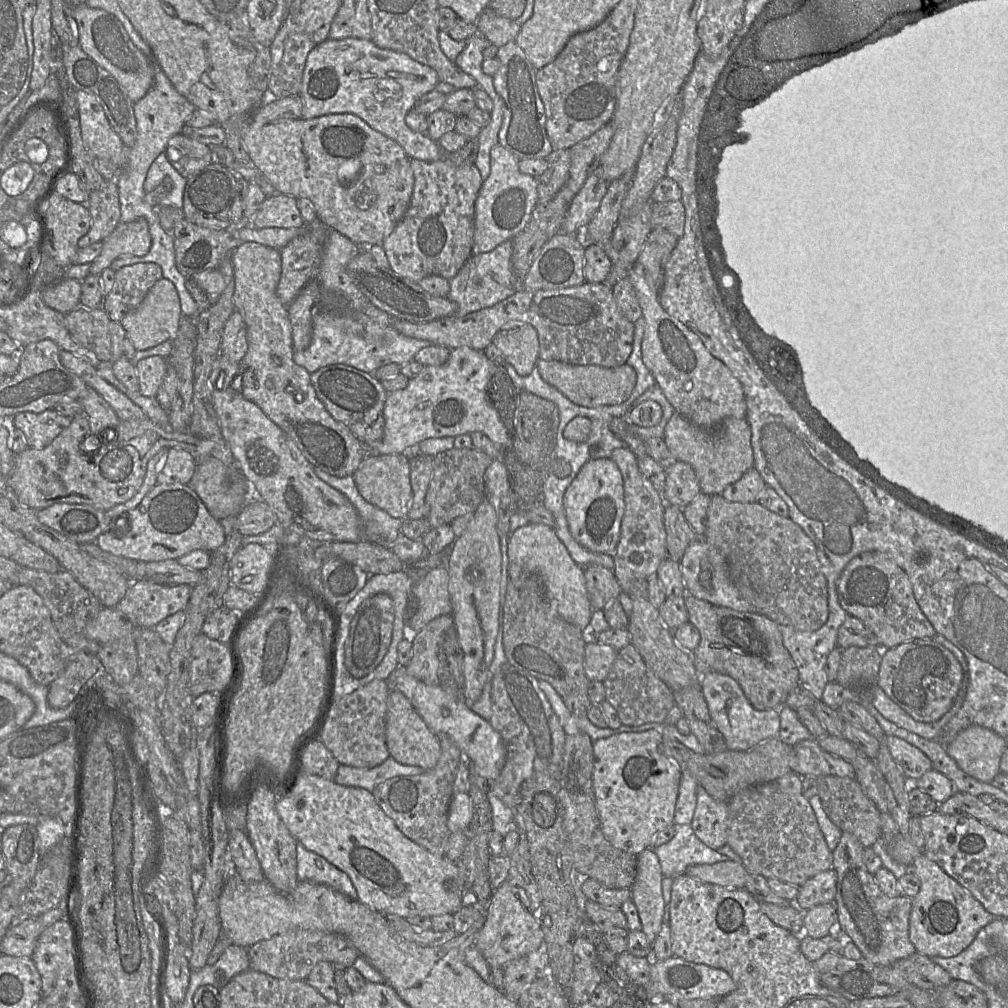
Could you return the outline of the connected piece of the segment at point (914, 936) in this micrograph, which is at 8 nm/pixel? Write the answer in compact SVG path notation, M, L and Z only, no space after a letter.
M923 854L914 859L909 871L920 881L920 890L911 899L909 918L909 939L917 953L927 957L956 956L974 941L983 927L1000 919L988 913L968 890Z

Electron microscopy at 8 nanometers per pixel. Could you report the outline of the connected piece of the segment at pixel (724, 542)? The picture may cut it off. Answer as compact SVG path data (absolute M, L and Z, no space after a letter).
M713 495L703 537L724 556L733 582L754 612L799 631L816 631L827 622L827 580L815 544L790 518L781 517L757 502L730 502L721 495Z

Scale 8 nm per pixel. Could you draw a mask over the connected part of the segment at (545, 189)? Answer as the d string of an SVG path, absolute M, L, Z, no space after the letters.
M569 149L553 150L547 170L537 178L538 204L545 204L563 188L569 177Z

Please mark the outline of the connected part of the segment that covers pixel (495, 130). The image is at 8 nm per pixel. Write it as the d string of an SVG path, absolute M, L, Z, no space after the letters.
M493 90L494 97L493 110L491 112L490 123L481 129L478 136L479 147L474 164L478 168L482 180L488 178L490 166L488 166L488 156L493 146L499 143L499 131L503 120L503 101L497 91Z

